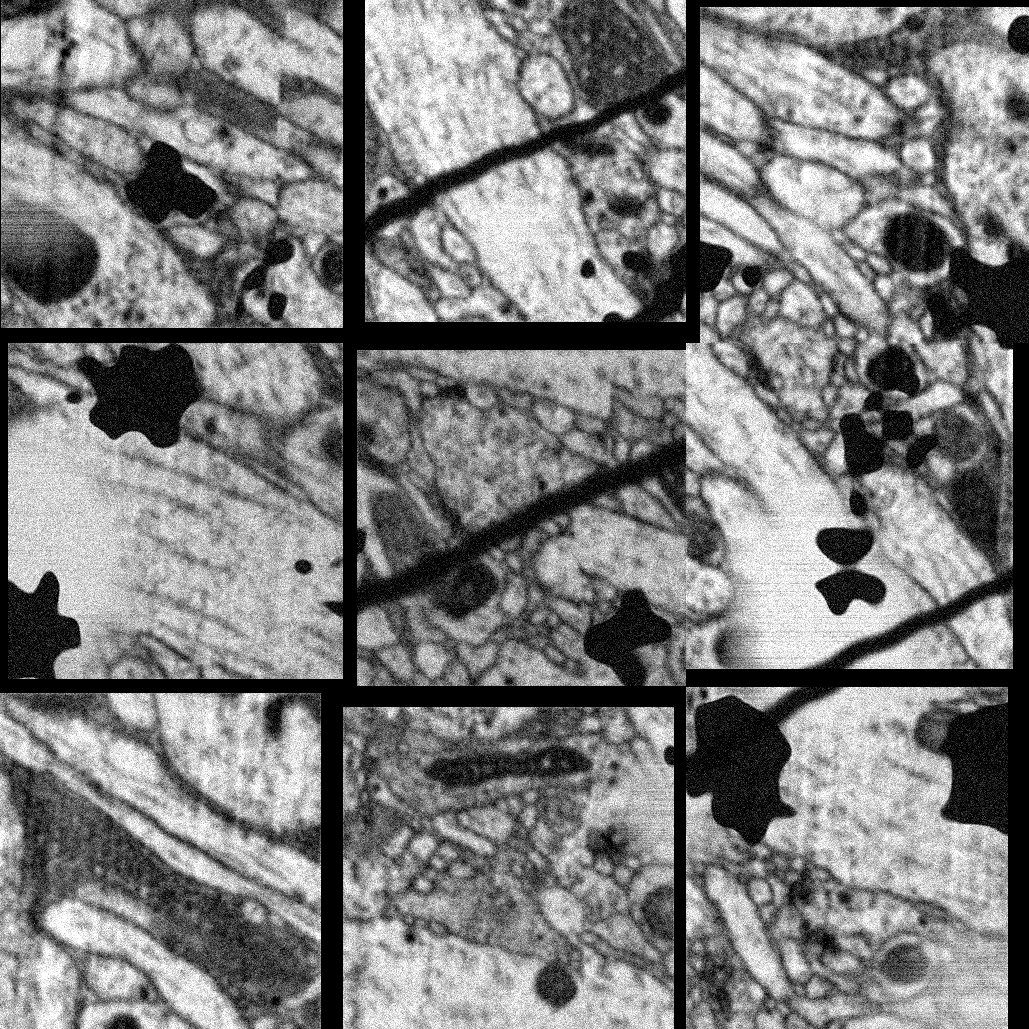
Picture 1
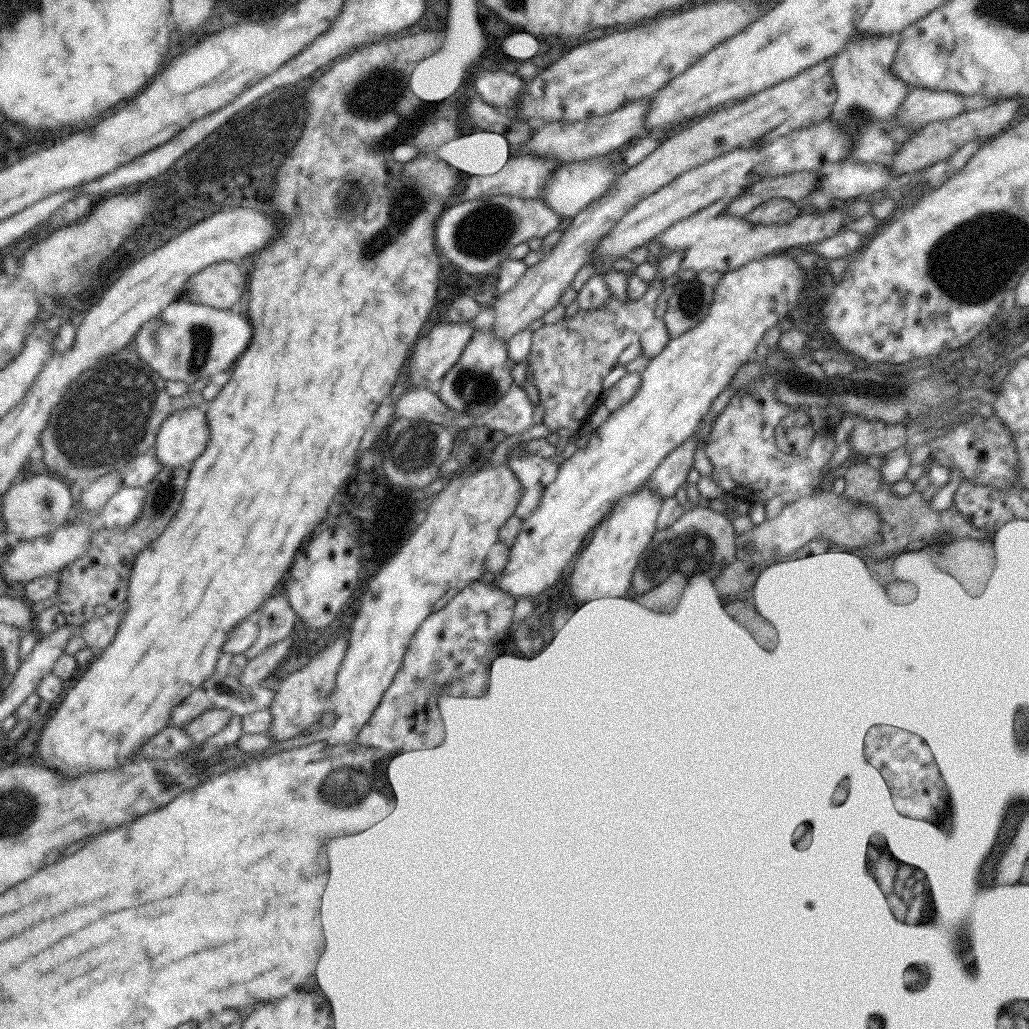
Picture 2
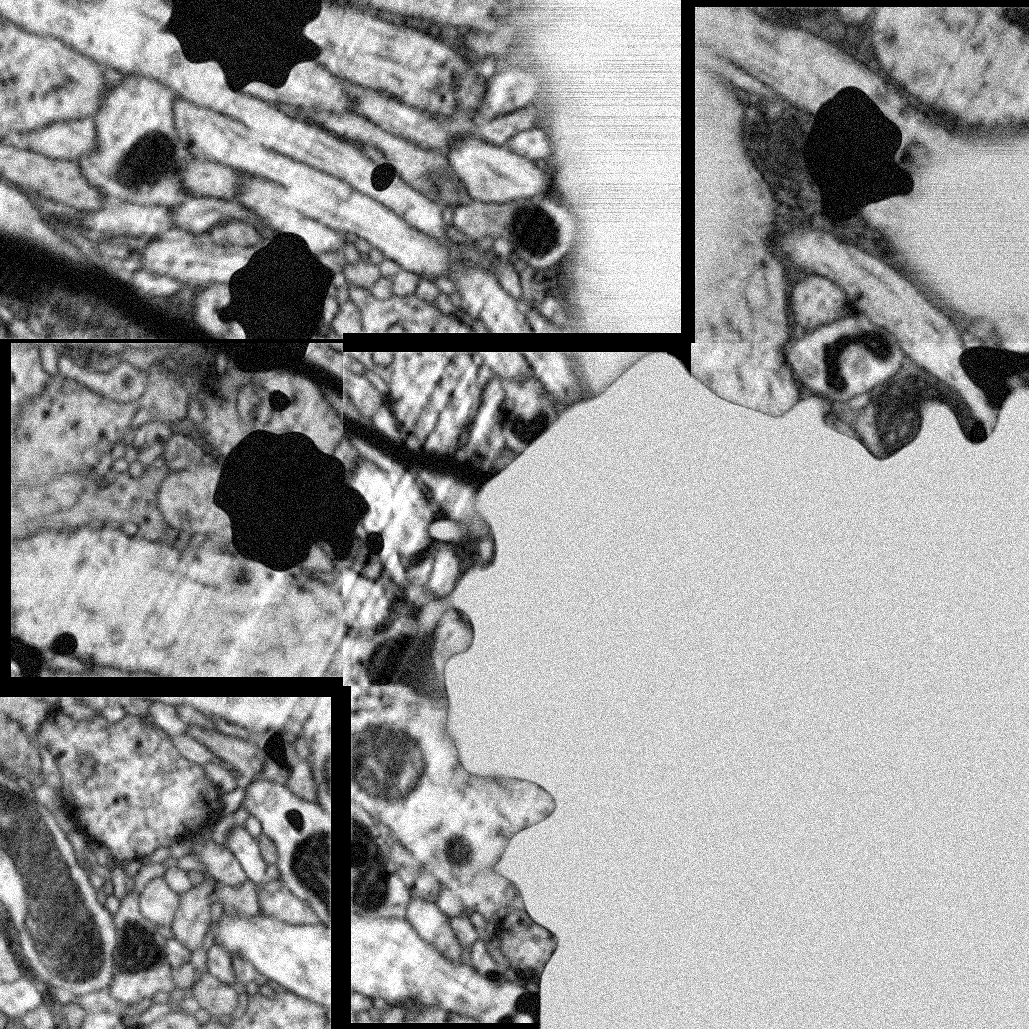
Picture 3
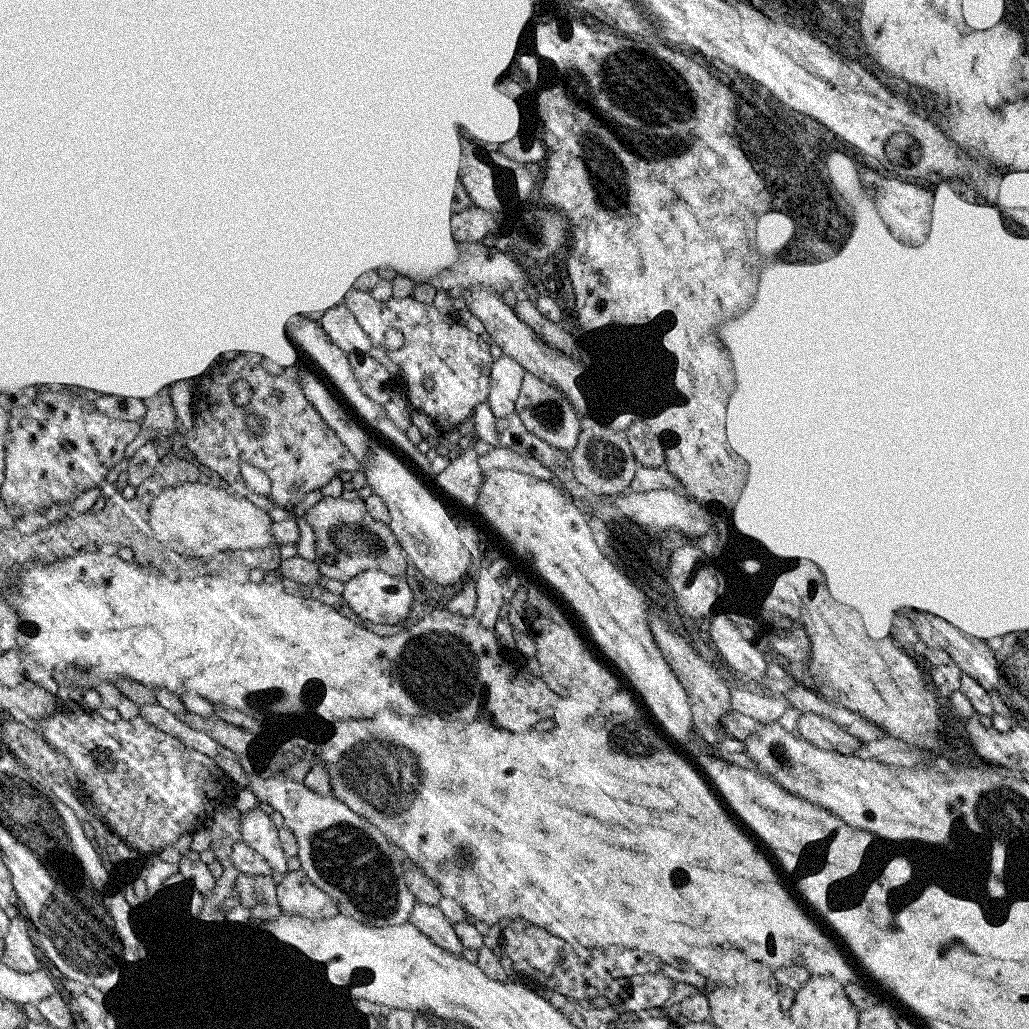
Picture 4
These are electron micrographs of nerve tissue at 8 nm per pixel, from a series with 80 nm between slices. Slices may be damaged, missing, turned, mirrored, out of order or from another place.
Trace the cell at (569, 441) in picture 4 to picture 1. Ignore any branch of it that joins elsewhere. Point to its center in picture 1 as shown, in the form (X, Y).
(888, 365)

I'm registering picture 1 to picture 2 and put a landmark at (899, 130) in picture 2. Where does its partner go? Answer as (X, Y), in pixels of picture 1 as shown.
(122, 124)

